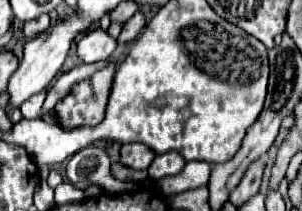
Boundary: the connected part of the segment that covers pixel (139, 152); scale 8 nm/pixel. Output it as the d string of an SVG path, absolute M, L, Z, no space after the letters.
M139 143L121 145L119 161L129 169L137 169L137 171L147 169L153 159L155 159L155 153L147 145L139 145Z

